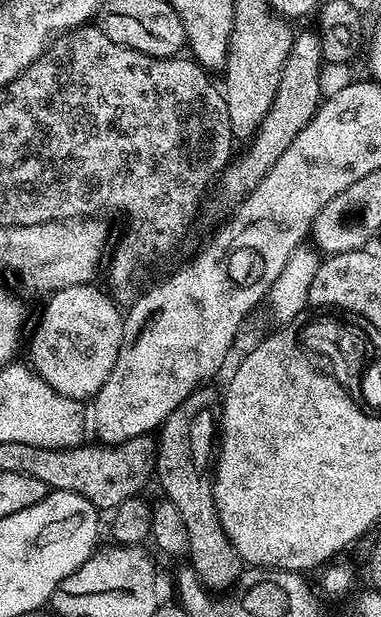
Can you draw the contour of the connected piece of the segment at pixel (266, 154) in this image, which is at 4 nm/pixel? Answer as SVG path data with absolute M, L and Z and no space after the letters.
M304 29L295 34L290 47L290 55L286 55L286 63L282 67L282 79L278 83L278 95L272 104L271 111L256 133L251 144L244 154L237 156L229 164L226 170L226 177L232 180L232 189L236 193L243 194L258 184L262 178L278 163L278 155L294 143L298 131L310 123L310 119L318 111L322 100L320 93L320 72L326 69L324 59L324 42L321 34L312 29Z

